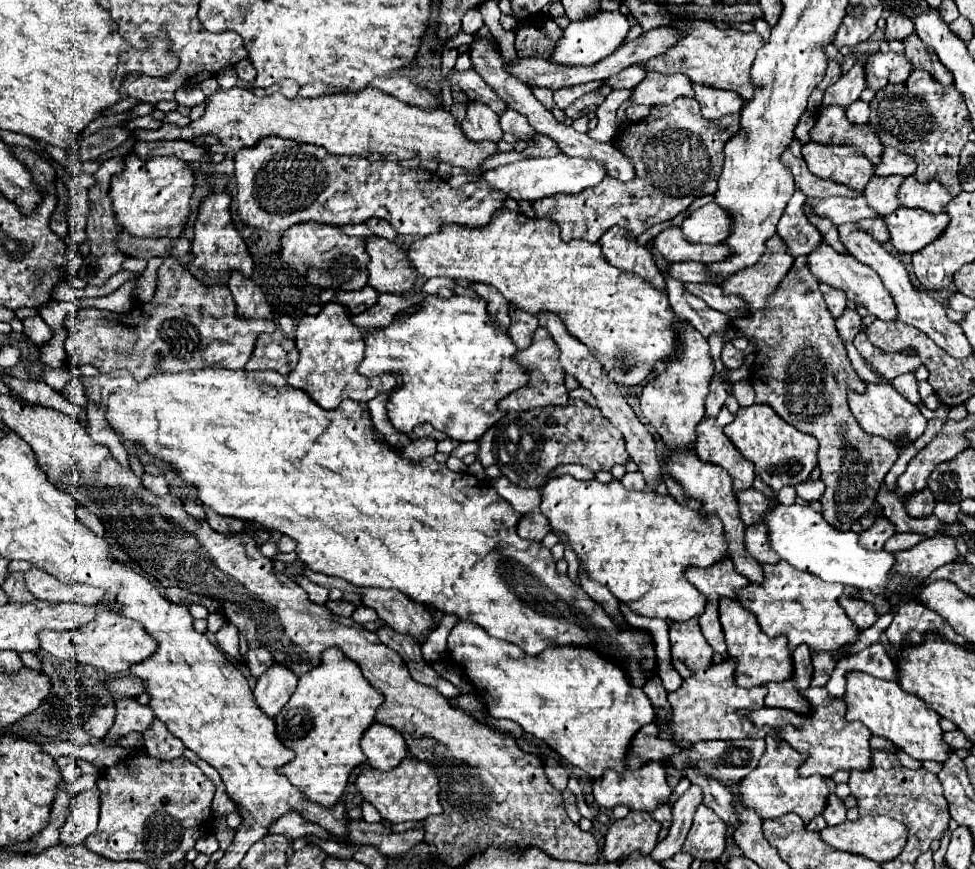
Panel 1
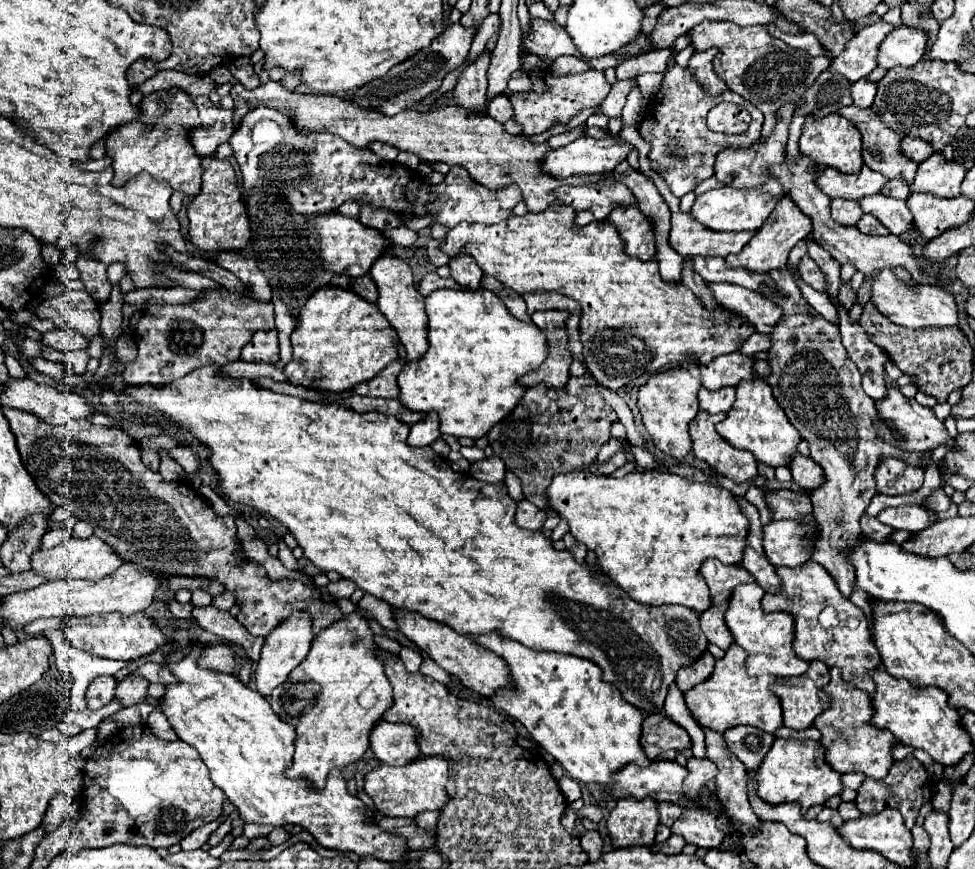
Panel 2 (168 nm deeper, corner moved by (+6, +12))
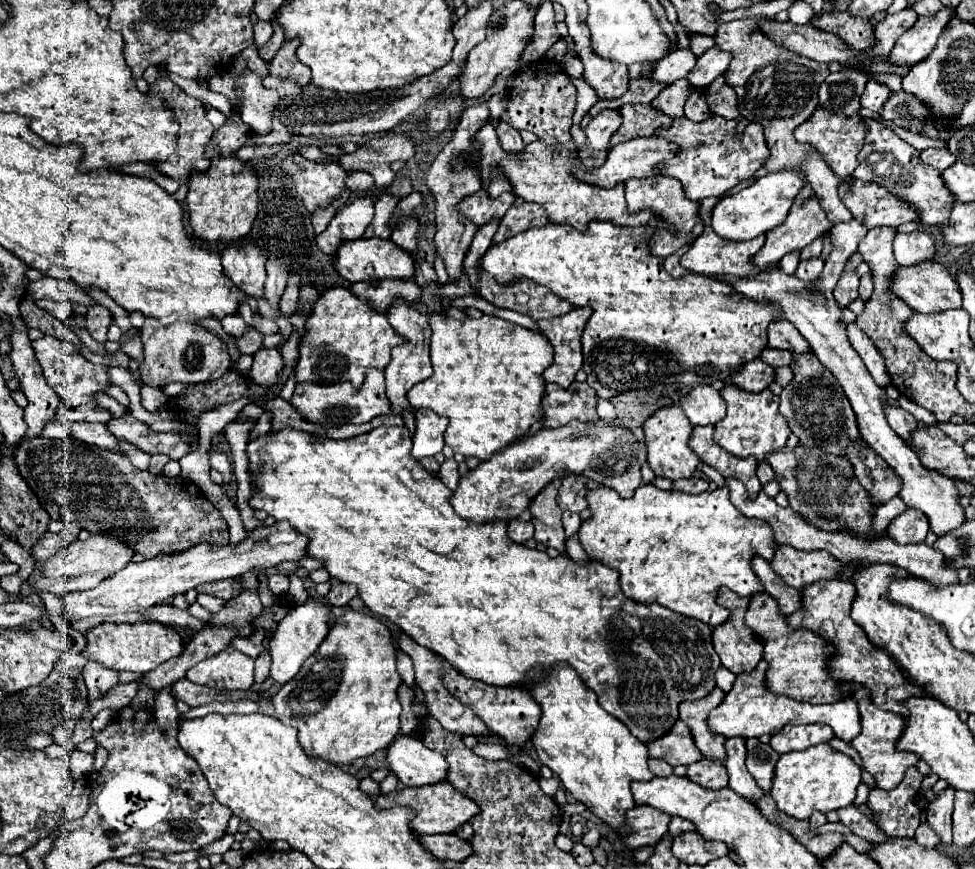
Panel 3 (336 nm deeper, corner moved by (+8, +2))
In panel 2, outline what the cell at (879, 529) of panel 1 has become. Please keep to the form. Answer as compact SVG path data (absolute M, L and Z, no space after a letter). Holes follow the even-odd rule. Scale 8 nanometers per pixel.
M921 504L887 508L877 516L877 520L895 528L895 530L907 530L911 534L921 532L923 528L927 528L931 524L929 516L927 516L927 510Z

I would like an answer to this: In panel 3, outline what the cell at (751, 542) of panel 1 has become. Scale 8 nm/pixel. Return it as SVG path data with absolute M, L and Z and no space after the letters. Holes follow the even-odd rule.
M785 544L775 546L775 554L769 564L783 582L797 590L805 584L833 578L833 570L841 566L841 562L837 562L829 552L803 552Z

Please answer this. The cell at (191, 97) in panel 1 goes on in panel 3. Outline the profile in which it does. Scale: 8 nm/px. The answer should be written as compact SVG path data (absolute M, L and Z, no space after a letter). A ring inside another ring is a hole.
M159 75L157 88L159 88L161 98L165 100L165 104L173 110L175 120L179 122L181 128L179 128L179 140L177 140L179 160L177 160L177 162L169 162L169 160L165 160L165 162L155 162L153 168L157 168L161 174L165 174L167 178L175 180L177 184L185 184L195 170L203 171L211 165L211 161L204 157L203 150L205 150L205 144L211 140L211 134L213 134L215 128L213 128L213 124L207 120L205 108L201 106L201 102L195 100L195 98L191 98L191 96L187 96L187 94L185 94L181 88L177 88L171 80L167 82L167 78ZM201 154L203 154L202 157Z

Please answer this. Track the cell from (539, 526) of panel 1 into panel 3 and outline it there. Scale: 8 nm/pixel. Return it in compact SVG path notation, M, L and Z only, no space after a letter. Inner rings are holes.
M511 520L509 522L509 530L507 530L509 538L513 542L527 542L529 538L533 538L533 522L523 522L523 520Z

